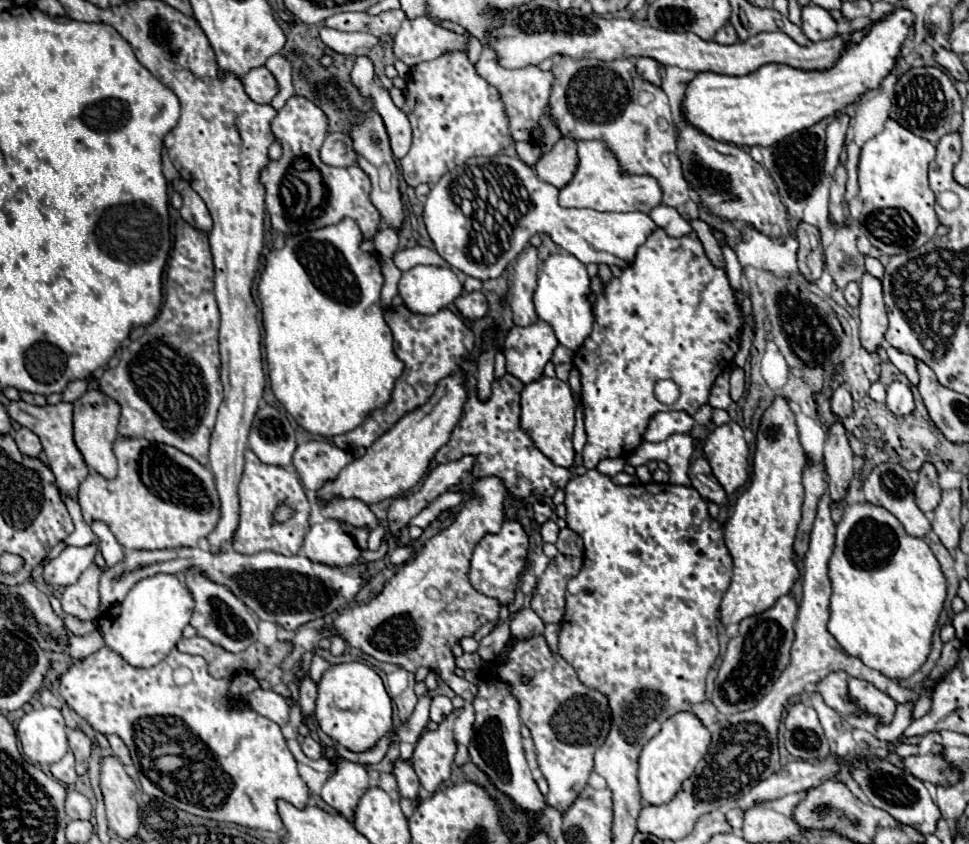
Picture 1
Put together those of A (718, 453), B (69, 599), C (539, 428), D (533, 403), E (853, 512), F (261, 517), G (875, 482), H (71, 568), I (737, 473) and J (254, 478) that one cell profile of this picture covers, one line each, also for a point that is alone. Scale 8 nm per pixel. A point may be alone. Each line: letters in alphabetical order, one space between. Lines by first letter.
A I
B
C D
E
F J
G
H

